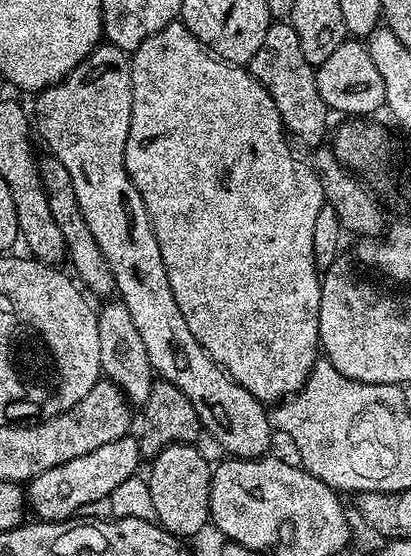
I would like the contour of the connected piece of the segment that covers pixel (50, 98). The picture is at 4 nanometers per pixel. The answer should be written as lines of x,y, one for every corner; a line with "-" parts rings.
107,41
101,42
65,79
39,92
35,99
35,134
39,142
41,139
52,150
49,151
51,158
66,165
66,170
74,180
78,209
82,209
86,226
90,233
94,233
98,249
102,249
102,257
116,282
115,294
119,302
130,309
130,317
142,337
142,345
146,345
146,357
150,357
153,372
159,378
170,381
170,385
178,385
178,389
186,393
186,397
194,405
194,413
198,413
201,428
209,431
222,444
225,456
233,459
259,459
267,456
268,446
272,443
272,435
274,436
269,412
265,404
256,400
246,389
242,389
238,381
230,378
212,360
204,346
194,337
194,333
190,333
190,325
186,325
186,317
182,317
182,309
178,309
178,301
174,301
174,289
170,289
170,277
166,277
166,265
154,237
148,210
126,173
124,154
132,116
132,65
129,52
118,49

